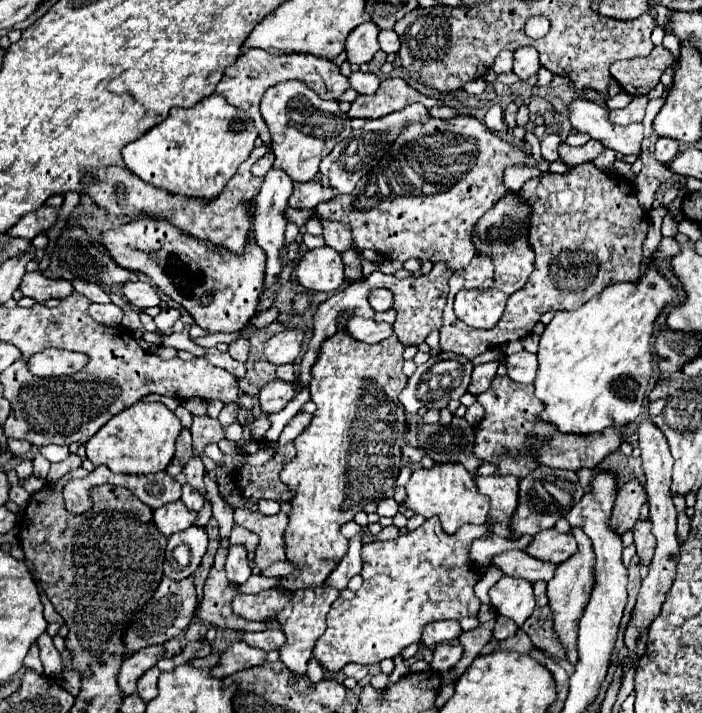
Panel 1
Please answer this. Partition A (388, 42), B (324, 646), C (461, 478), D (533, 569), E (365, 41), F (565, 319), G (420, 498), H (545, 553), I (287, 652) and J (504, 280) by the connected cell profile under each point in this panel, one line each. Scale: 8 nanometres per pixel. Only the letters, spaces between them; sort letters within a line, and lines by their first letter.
A
B
C G
D
E
F
H
I
J

